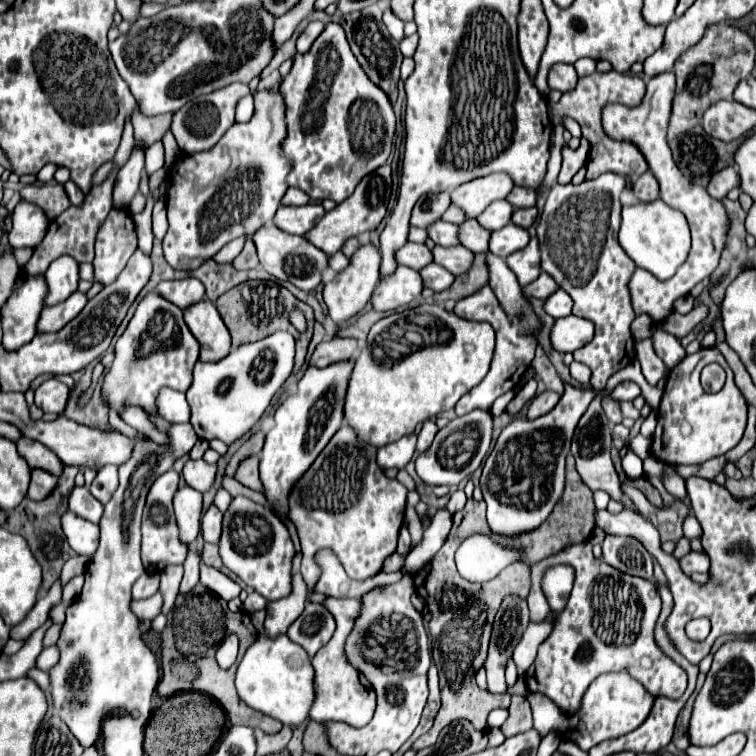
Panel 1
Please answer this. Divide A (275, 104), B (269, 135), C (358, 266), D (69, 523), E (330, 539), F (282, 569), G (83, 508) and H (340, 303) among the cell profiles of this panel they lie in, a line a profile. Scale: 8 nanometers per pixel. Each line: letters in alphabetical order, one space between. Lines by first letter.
A B
C H
D
E
F
G

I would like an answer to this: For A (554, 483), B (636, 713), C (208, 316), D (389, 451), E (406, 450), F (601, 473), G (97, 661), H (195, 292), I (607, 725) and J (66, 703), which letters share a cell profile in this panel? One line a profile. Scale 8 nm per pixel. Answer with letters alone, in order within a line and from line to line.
A
B I
C
D E
F
G J
H

